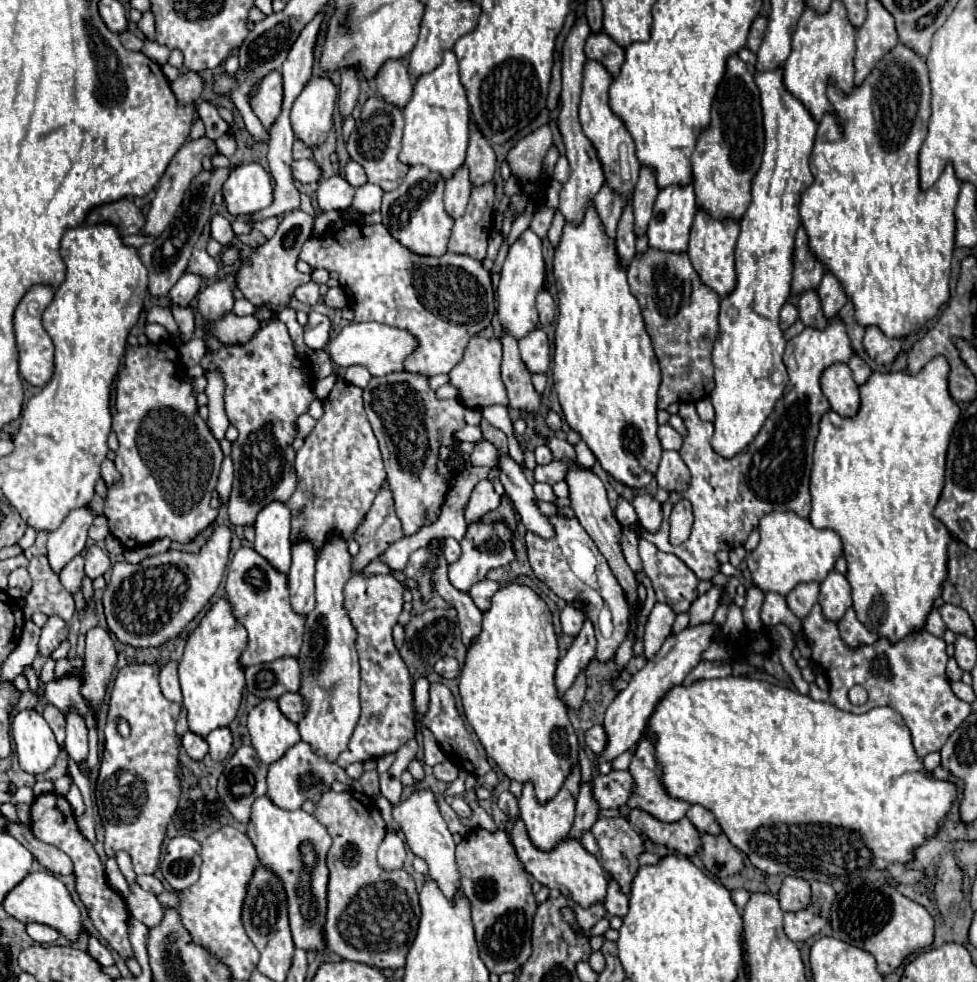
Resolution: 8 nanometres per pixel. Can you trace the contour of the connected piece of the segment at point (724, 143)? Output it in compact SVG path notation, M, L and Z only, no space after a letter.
M732 55L728 57L724 79L712 103L712 119L702 129L696 149L692 153L692 177L694 177L694 187L696 187L696 205L704 207L716 219L724 219L724 217L740 219L750 205L750 185L752 185L750 173L754 177L754 173L758 171L762 147L764 147L764 129L762 129L760 93L758 93L758 87L754 83L754 77L748 65L740 61L738 55Z

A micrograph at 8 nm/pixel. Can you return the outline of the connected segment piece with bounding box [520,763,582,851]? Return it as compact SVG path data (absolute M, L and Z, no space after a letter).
M580 763L572 765L570 769L570 775L564 779L564 785L562 789L558 791L556 797L552 797L550 801L546 803L540 803L536 799L536 793L534 793L534 785L530 781L524 783L524 789L522 789L522 797L520 797L520 817L522 821L526 823L526 829L528 829L528 835L532 839L532 843L538 847L538 849L552 849L560 839L564 839L570 829L572 829L572 823L574 823L574 809L576 809L576 797L578 797L578 789L580 789Z

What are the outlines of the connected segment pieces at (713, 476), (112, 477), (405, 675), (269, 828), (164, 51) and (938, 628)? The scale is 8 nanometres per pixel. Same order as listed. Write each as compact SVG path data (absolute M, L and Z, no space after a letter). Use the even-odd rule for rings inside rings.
M834 315L824 329L808 327L800 335L790 339L784 351L784 365L790 377L788 389L784 391L782 399L784 405L774 407L772 417L766 419L754 441L732 459L726 459L712 449L710 441L714 435L714 423L702 421L696 413L694 403L682 403L680 417L684 419L688 435L684 437L680 455L692 473L690 485L686 491L682 491L682 497L688 499L694 507L694 527L686 543L678 547L670 545L668 517L674 499L668 499L662 505L664 517L660 529L654 533L642 529L640 535L654 543L660 551L680 557L696 573L698 579L712 579L716 573L720 573L716 553L720 549L730 551L744 545L750 531L758 527L762 515L768 515L772 511L796 511L806 519L810 513L808 479L814 441L818 435L818 421L820 415L830 409L830 403L824 397L818 379L820 373L832 363L848 363L852 353L852 343L840 315Z
M110 459L102 461L102 479L106 481L106 485L112 483L112 481L116 481L116 479L120 479L120 473L116 471L114 461L110 461Z
M394 575L378 577L352 577L346 583L346 609L358 631L356 649L360 655L362 681L360 681L360 705L362 713L358 725L350 737L348 747L340 753L338 765L348 767L354 761L378 759L386 753L396 751L408 739L416 735L414 711L412 711L412 681L406 663L402 661L394 641L392 627L402 611L404 585Z
M262 795L254 801L250 821L248 821L248 837L258 851L260 863L276 871L280 875L284 889L288 893L288 913L290 913L290 927L294 945L300 949L324 949L322 927L324 927L324 907L326 907L326 885L328 885L328 867L326 867L326 853L332 845L332 837L328 829L304 809L286 811L272 803L268 795ZM308 841L314 849L314 863L308 867L302 861L300 845Z
M146 39L146 41L144 41L144 47L142 47L142 53L144 53L144 55L148 55L150 59L154 59L156 63L164 65L164 63L168 61L170 49L168 49L168 47L164 47L164 45L160 45L160 43L156 43L156 41Z
M932 609L932 611L928 613L924 629L926 629L928 633L936 635L936 637L942 637L942 635L944 635L944 629L946 629L946 625L944 625L944 621L942 621L942 617L940 617L938 609Z

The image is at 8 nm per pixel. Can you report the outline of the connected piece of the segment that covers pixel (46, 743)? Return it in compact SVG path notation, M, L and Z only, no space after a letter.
M34 709L18 711L12 721L12 737L20 767L32 775L46 773L46 769L54 765L60 753L52 729Z

